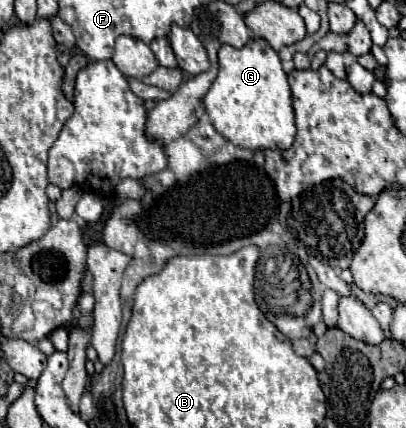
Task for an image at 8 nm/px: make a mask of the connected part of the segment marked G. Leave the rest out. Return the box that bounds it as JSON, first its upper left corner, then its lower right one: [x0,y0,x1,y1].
[203,40,297,150]

